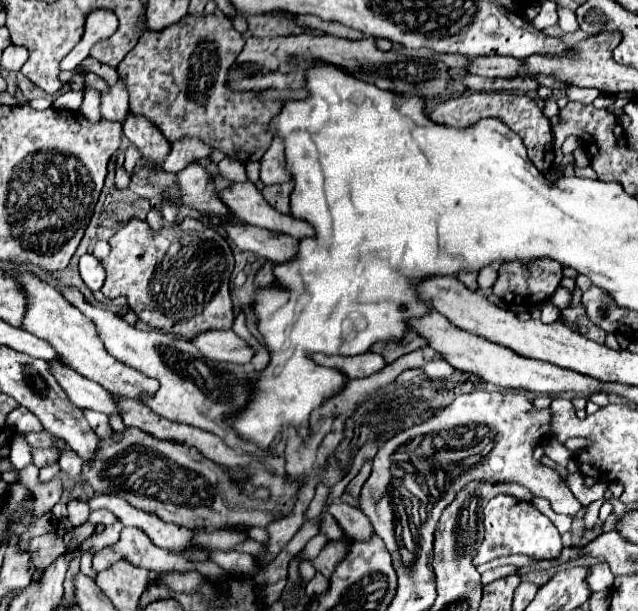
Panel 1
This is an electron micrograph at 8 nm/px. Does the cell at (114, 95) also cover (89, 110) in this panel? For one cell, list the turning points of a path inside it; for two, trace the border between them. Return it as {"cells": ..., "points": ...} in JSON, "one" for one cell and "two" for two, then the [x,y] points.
{"cells":"two","points":[[86,84],[92,85],[94,88],[97,88],[101,92],[100,112],[103,119]]}

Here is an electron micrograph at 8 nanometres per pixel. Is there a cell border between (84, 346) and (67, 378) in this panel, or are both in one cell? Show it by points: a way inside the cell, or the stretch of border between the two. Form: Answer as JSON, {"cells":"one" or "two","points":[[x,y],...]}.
{"cells":"two","points":[[63,363],[73,368],[78,374],[97,382],[115,397]]}

